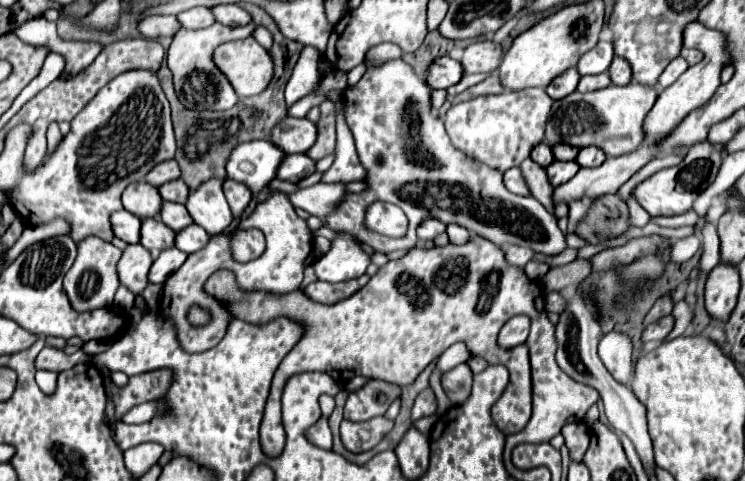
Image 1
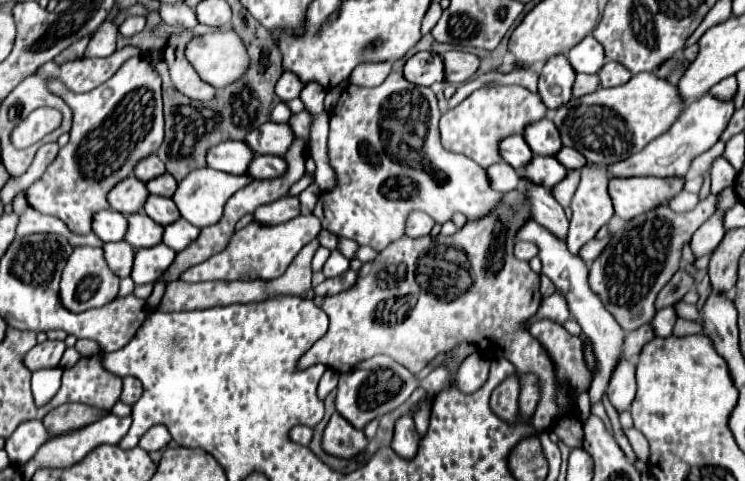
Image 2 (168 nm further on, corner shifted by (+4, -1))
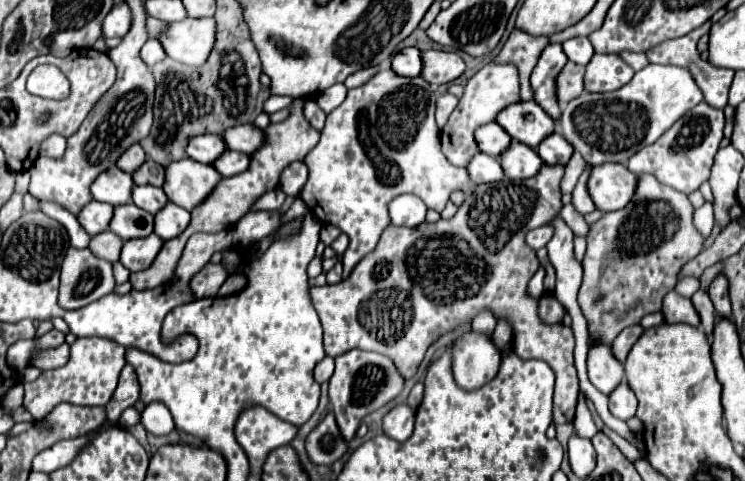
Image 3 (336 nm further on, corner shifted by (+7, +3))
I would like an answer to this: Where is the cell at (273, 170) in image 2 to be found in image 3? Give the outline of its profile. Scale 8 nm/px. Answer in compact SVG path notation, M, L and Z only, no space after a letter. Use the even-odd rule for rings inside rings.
M227 149L227 153L221 153L221 157L213 163L213 167L221 173L221 177L233 177L249 167L249 155Z

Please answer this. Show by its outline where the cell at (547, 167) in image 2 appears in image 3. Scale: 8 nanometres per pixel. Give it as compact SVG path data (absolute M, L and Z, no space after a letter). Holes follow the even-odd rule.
M511 141L509 149L505 149L505 153L501 155L499 161L501 161L501 169L503 169L505 177L509 177L509 179L533 177L543 165L537 151L529 149L527 145L521 145L519 141Z

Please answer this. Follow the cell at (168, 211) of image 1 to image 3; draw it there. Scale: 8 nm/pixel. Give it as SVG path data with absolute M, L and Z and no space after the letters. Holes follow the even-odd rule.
M135 185L131 199L137 207L149 211L149 213L157 213L165 203L167 203L167 195L163 193L161 187L153 187L153 185Z

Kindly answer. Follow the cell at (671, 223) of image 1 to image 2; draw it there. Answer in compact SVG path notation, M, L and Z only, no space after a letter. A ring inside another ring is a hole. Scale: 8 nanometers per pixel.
M682 191L680 195L676 195L672 201L670 201L670 209L674 213L686 213L688 209L694 209L698 203L698 195L694 193L688 193L688 191Z

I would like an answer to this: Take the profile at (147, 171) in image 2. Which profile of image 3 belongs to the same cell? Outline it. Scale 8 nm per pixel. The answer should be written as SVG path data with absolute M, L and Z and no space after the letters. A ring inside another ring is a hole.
M131 145L119 159L117 159L117 167L125 173L133 173L133 169L137 169L141 163L145 161L145 151L141 149L141 145Z

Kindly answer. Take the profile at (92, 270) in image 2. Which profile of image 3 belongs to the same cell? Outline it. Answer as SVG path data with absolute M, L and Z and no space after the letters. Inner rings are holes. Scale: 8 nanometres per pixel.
M69 249L61 267L59 305L63 309L81 309L115 287L111 263L95 257L89 249Z

